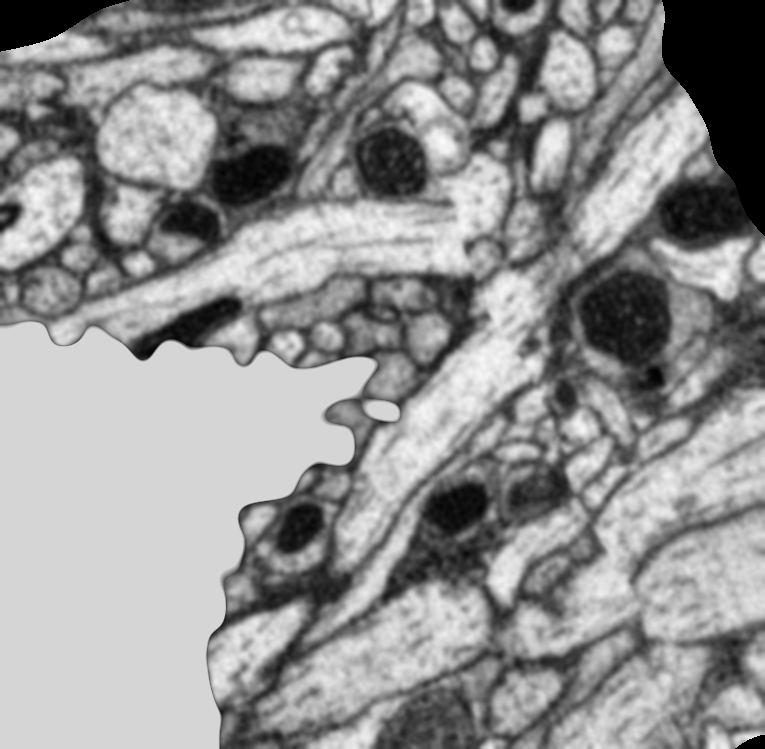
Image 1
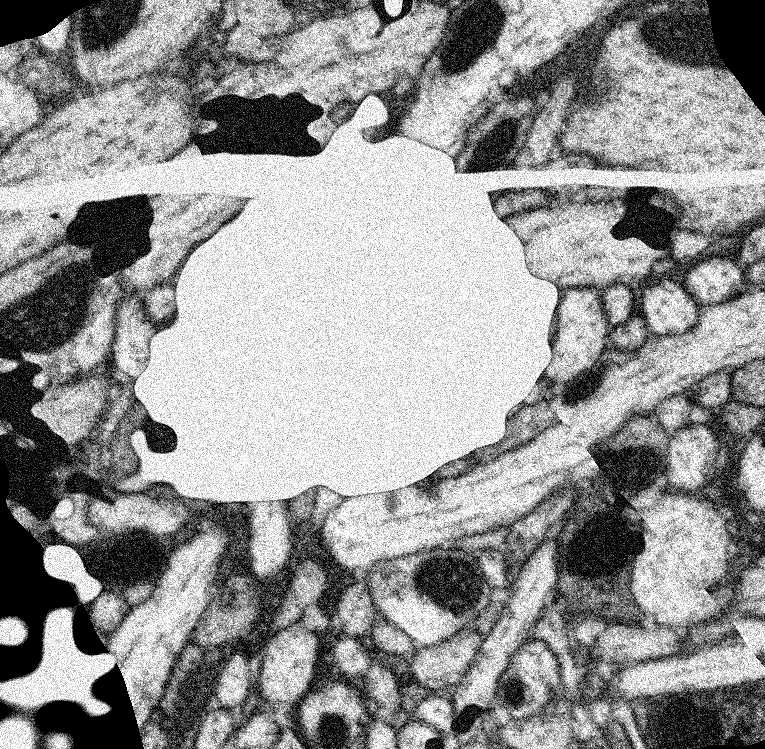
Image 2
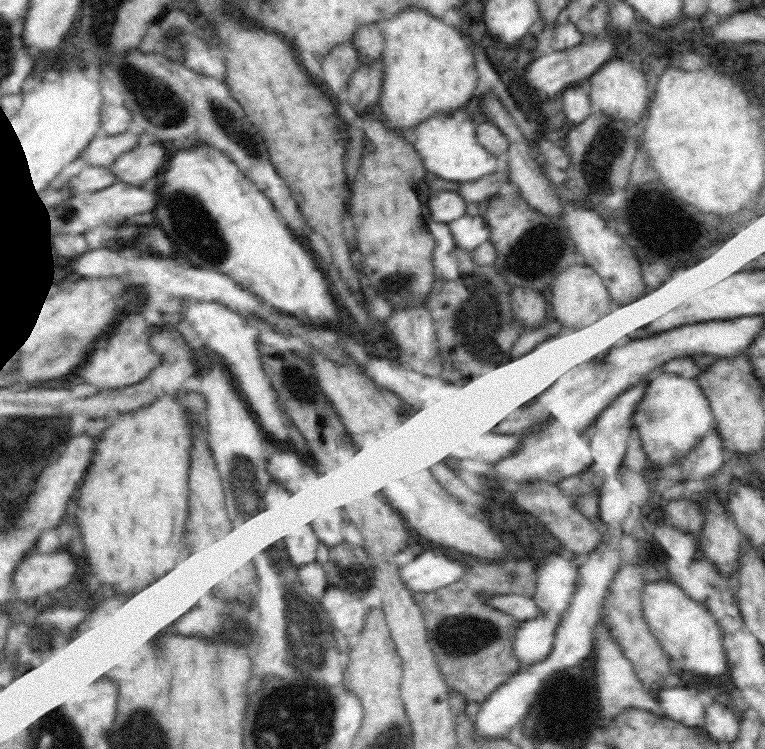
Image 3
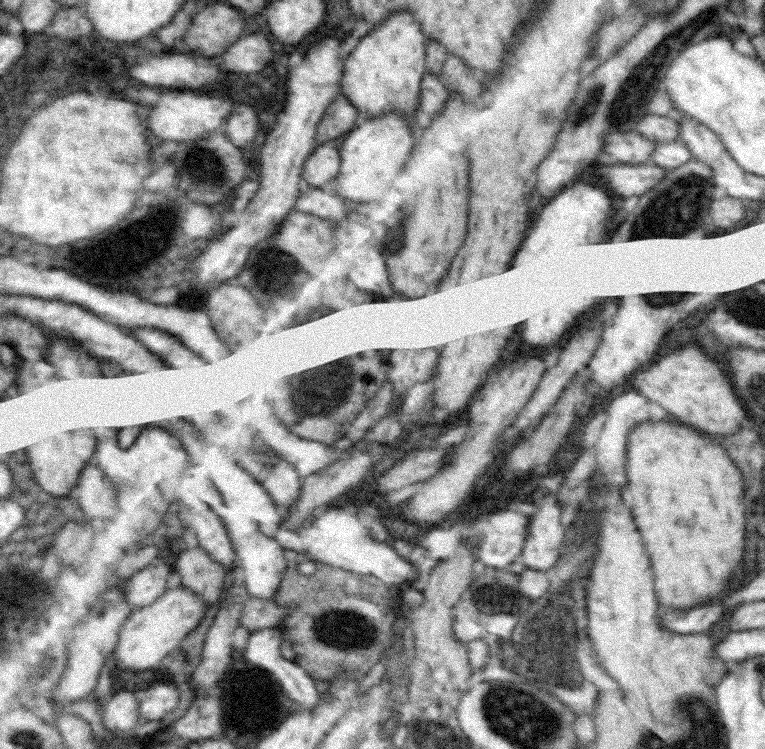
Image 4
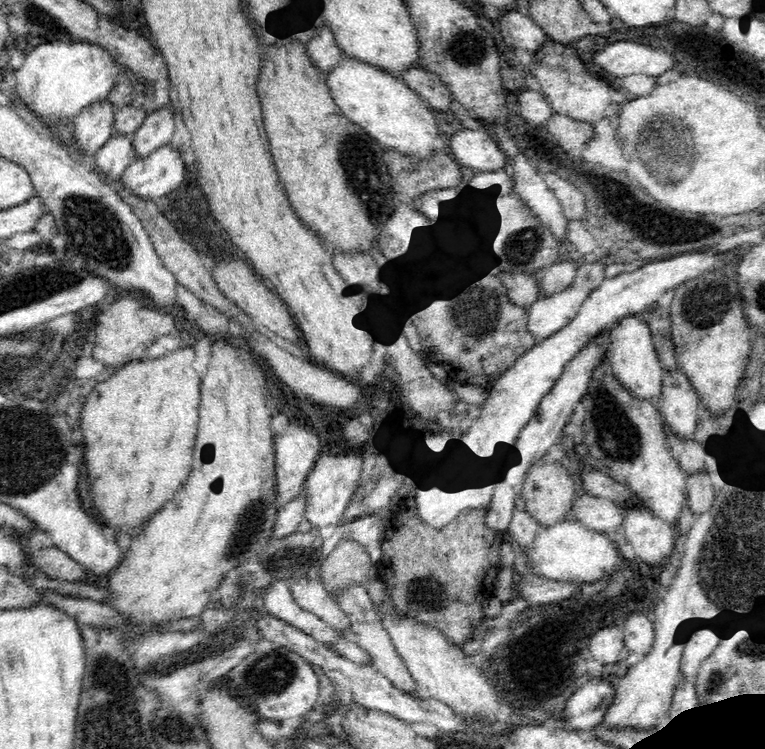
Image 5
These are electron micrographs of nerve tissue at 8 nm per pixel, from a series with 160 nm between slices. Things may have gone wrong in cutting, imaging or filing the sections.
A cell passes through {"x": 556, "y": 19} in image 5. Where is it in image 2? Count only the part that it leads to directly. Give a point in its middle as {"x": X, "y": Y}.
{"x": 763, "y": 381}

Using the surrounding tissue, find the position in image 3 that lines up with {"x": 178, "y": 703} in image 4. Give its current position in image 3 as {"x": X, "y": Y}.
{"x": 660, "y": 704}

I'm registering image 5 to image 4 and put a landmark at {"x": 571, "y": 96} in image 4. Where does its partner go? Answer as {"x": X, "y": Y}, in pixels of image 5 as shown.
{"x": 179, "y": 84}

